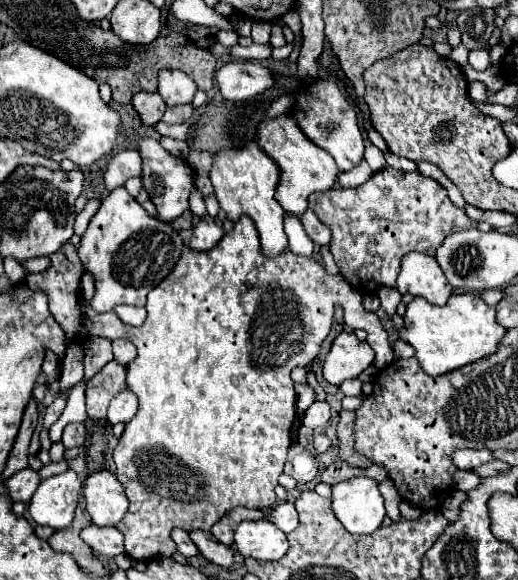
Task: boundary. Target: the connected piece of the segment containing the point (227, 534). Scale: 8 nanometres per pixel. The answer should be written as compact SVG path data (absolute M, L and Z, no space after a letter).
M233 508L227 512L213 528L211 534L225 546L233 546L233 532L243 520L261 520L265 514L261 510L249 510L249 508Z

